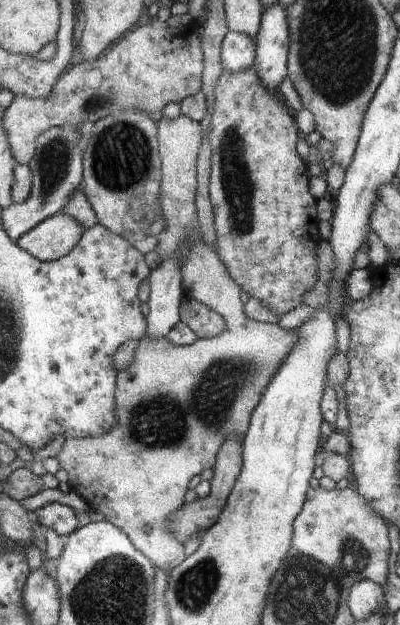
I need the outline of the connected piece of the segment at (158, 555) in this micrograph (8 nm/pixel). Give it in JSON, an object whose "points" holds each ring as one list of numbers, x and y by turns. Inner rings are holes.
{"points":[[179,114,175,118,164,118,162,116,156,117,157,121,157,132,158,132,158,150,160,153,160,160,162,165,162,182,160,184,160,198,161,208,163,209,163,216,165,217,165,229,158,236,158,246,156,252,159,254,161,261,169,260,169,258,175,258,179,260,179,268,181,268,181,280,183,280,183,291,185,296,189,296,190,299,200,301,202,304,209,306,211,310,223,316,223,320,226,321,225,330,217,336,209,339,199,339,195,344,188,346,177,346,177,344,171,344,169,340,164,338,157,338,157,340,147,340,147,338,141,338,137,341,137,348,132,357,132,364,129,368,118,372,116,374,116,390,115,390,115,424,113,428,109,428,107,432,101,432,101,436,95,437,84,437,84,438,66,438,63,448,59,451,55,458,59,462,61,470,65,470,69,475,69,488,70,491,80,495,87,503,91,510,100,510,105,516,105,521,110,524,117,526,125,535,129,538,129,541,135,546,136,550,139,550,143,556,145,556,154,566,161,568,161,570,171,571,176,568,181,562,186,560,184,554,184,546,173,536,173,532,169,530,169,518,173,516,173,512,179,512,179,508,183,506,187,490,189,489,189,482,196,475,201,475,205,470,214,469,216,464,216,455,219,453,219,448,223,444,223,440,229,436,229,434,237,434,239,438,244,438,249,427,253,410,257,407,261,394,267,388,271,376,277,372,281,367,281,362,285,360,285,356,289,356,289,352,293,350,293,344,297,342,297,334,295,329,285,330,279,323,263,323,253,320,253,318,247,318,245,312,243,312,243,302,241,301,241,288,235,284,233,278,229,276,225,266,221,263,221,260,217,257,216,252,209,250,207,244,203,242,201,234,199,234,199,224,197,224,197,210,195,205,196,194,198,190,197,181,197,158,199,156,199,150,201,150,201,144,203,144,203,128,199,122,194,122,191,118,187,118,183,114],[145,526,152,526,152,532,147,534,144,533]]}

